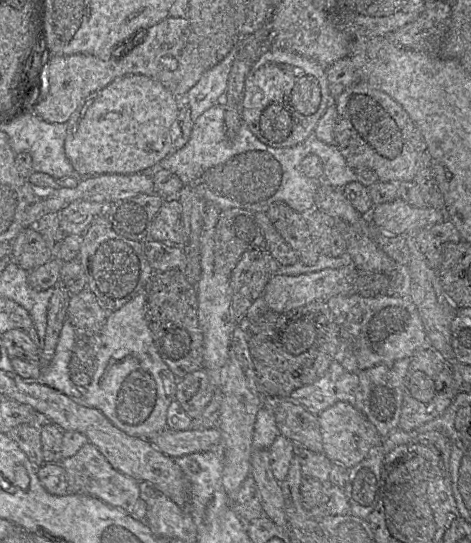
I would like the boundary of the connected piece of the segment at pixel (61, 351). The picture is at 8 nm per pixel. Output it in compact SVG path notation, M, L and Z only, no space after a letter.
M67 318L61 330L53 360L43 368L39 382L67 395L74 401L82 401L83 390L72 382L69 371L77 334L75 326Z

